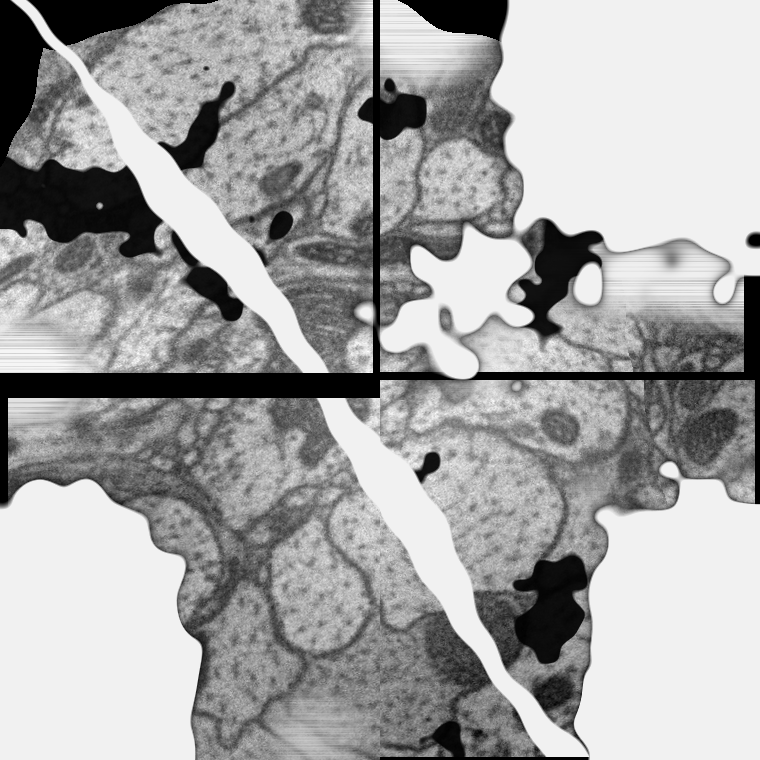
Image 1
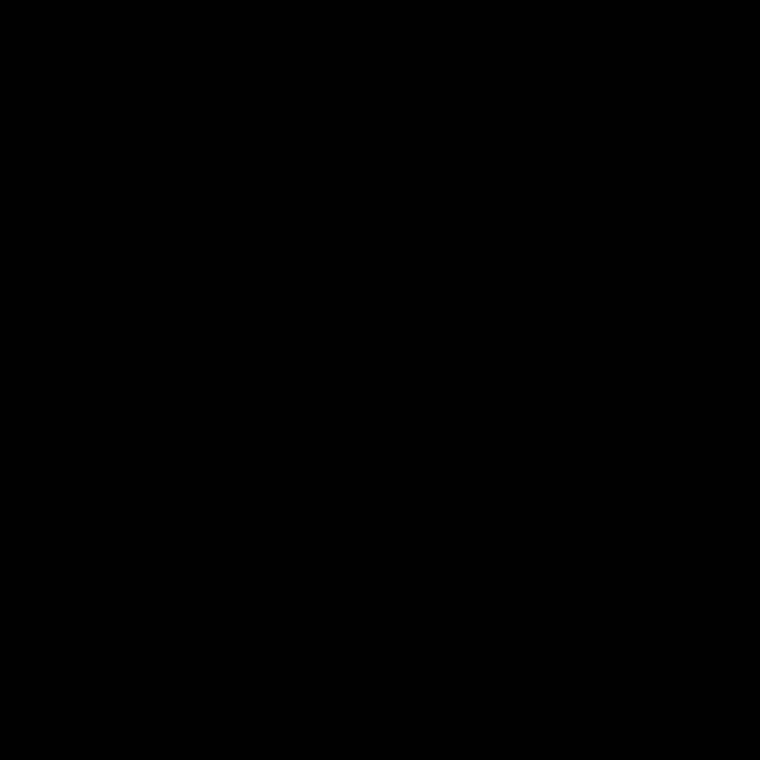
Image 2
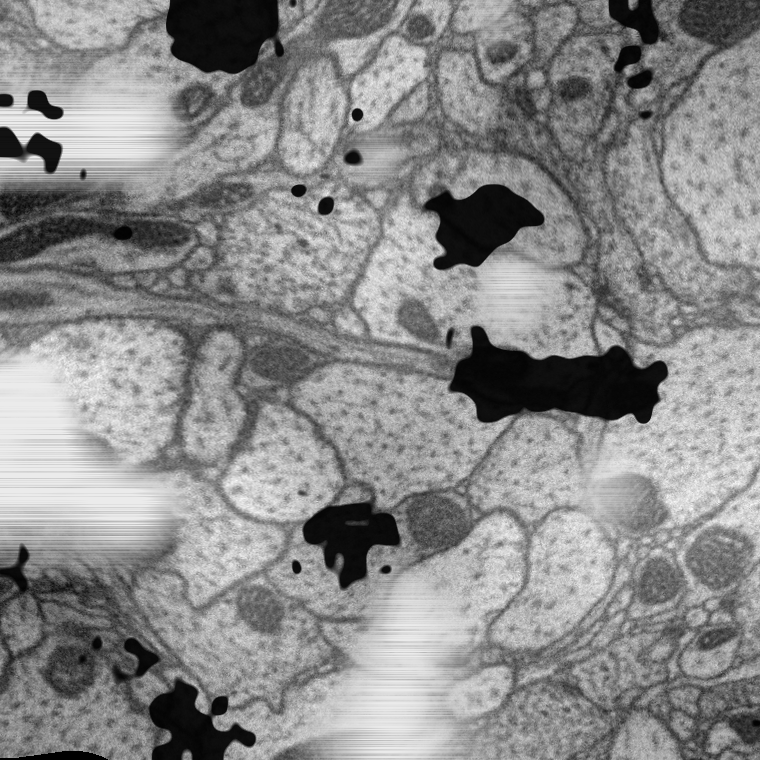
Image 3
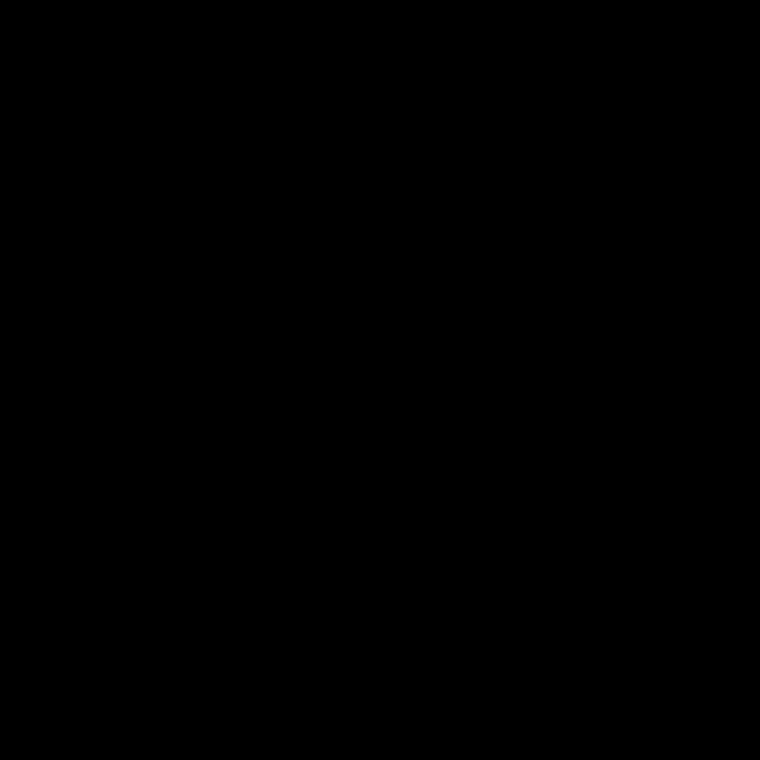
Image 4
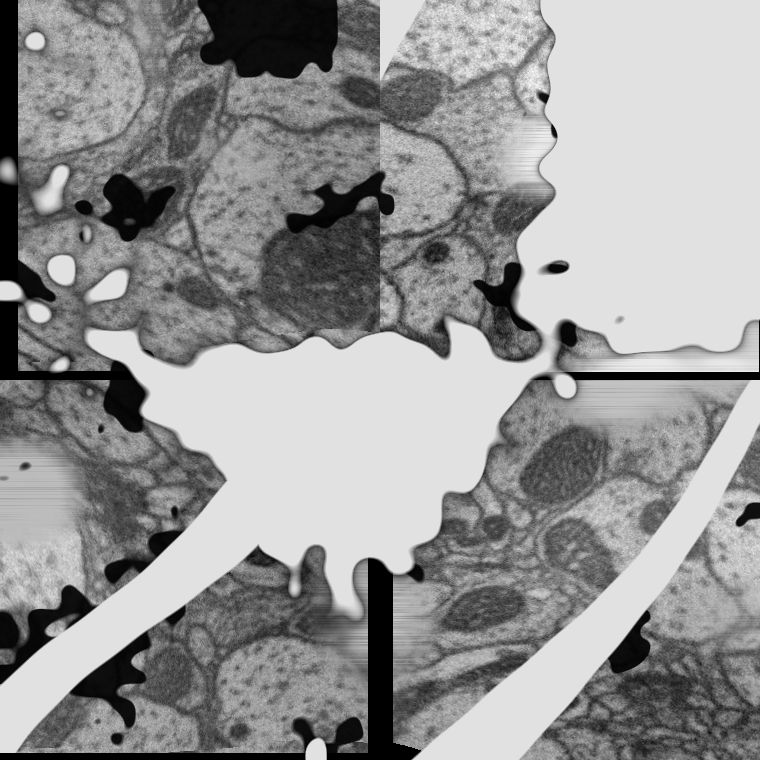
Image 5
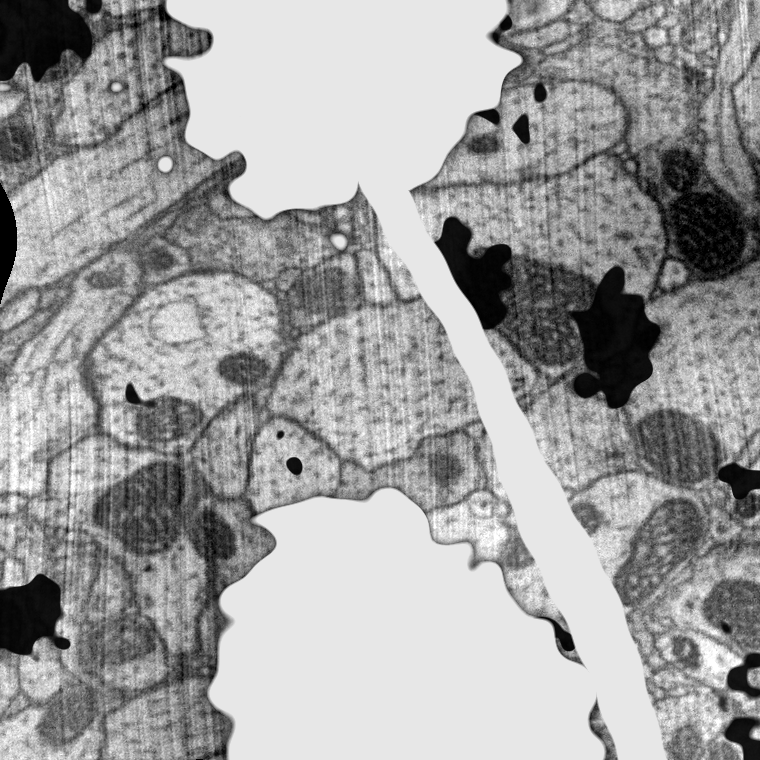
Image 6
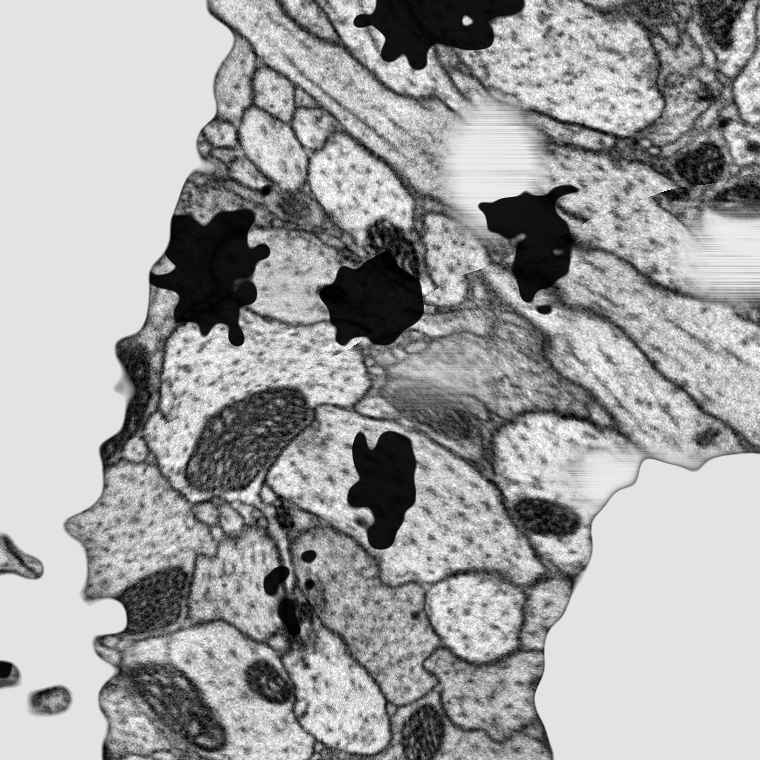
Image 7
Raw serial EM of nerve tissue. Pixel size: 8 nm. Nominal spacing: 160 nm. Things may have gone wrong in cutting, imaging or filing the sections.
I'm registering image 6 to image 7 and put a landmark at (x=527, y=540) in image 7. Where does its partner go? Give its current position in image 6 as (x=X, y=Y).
(x=266, y=396)

